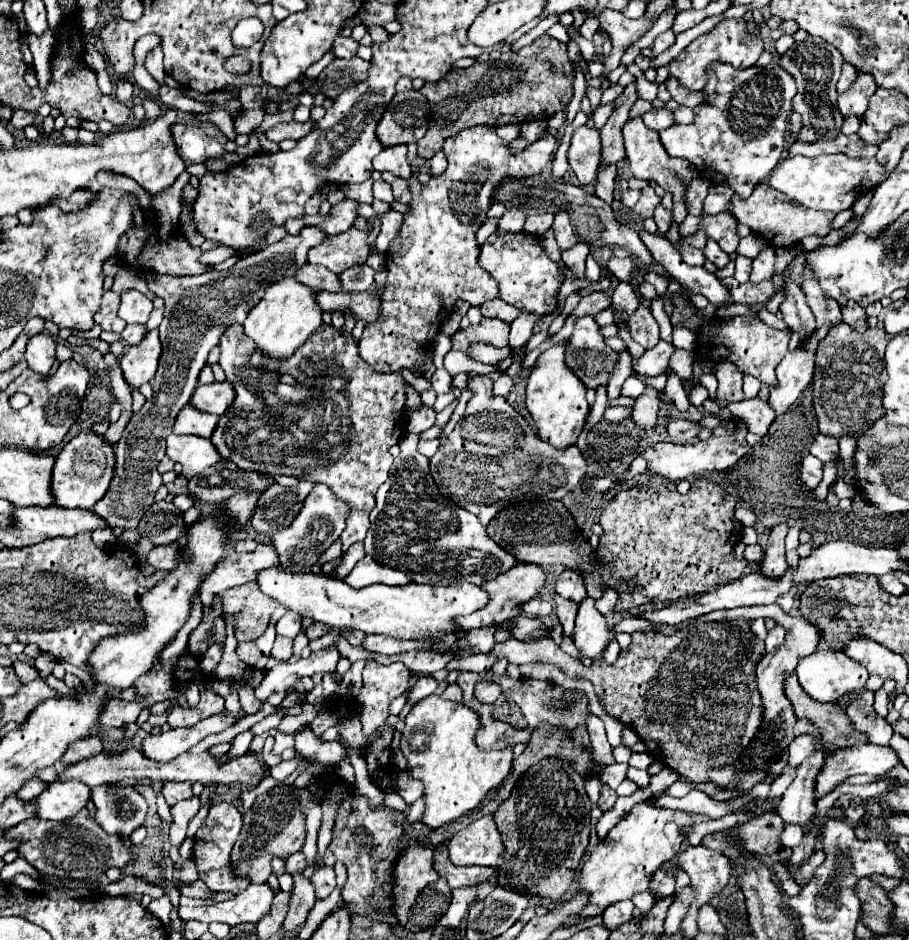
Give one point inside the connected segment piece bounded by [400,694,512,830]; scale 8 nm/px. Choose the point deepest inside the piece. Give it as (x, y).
(438, 743)

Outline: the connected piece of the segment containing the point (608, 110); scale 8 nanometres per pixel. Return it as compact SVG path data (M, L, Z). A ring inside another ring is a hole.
M610 102L610 104L606 104L606 106L598 106L598 108L594 110L594 124L596 124L596 128L602 128L602 126L606 124L606 120L608 120L610 114L612 114L612 110L614 110L614 102Z

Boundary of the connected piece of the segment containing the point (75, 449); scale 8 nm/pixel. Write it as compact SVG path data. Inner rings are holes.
M94 432L76 434L58 454L52 468L54 506L60 508L92 508L108 490L114 474L114 446Z

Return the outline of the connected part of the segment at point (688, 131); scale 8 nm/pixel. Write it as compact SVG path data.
M778 58L766 68L736 70L728 64L714 64L708 68L704 94L708 102L694 108L694 124L662 130L660 142L670 156L688 160L708 182L724 184L746 198L756 182L768 178L784 154L788 116L796 94L794 78L778 66Z

